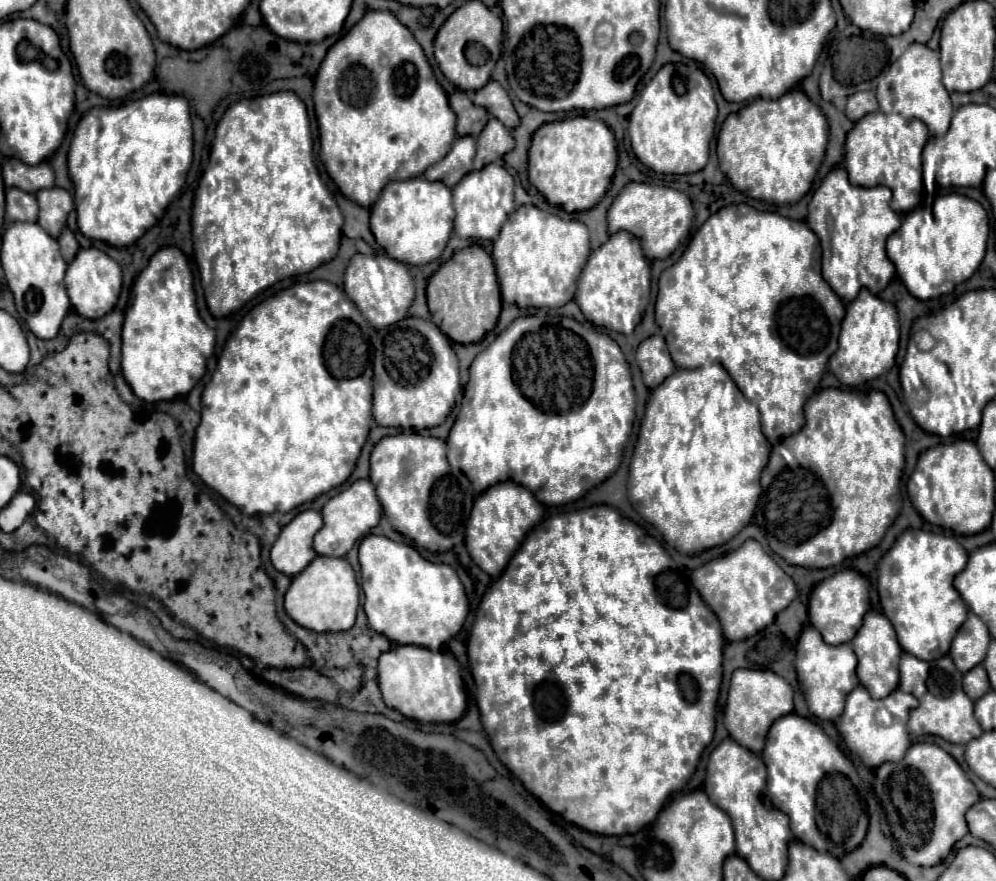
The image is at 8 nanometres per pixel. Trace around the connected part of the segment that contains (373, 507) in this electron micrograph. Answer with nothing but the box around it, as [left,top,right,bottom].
[314,479,382,557]

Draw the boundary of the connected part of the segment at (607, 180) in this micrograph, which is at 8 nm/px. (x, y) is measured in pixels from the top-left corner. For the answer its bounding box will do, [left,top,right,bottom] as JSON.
[528,116,616,213]

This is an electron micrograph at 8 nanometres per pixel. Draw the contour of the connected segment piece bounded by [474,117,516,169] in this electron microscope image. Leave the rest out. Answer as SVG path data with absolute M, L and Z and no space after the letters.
M490 117L482 133L478 135L476 145L478 151L474 157L474 169L482 169L488 163L500 161L508 151L514 149L516 141L512 139L510 131L502 123L498 123L498 119Z

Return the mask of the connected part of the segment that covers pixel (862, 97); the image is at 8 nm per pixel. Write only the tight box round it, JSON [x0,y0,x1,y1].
[846,91,878,121]

